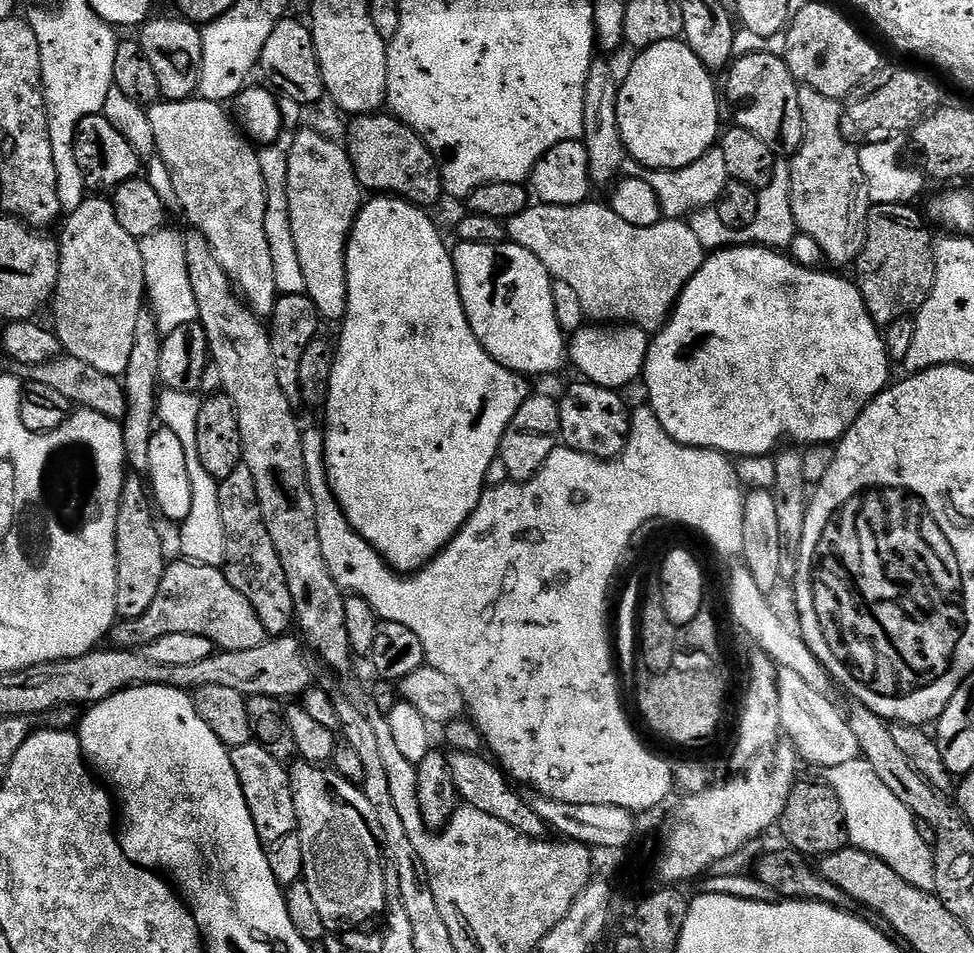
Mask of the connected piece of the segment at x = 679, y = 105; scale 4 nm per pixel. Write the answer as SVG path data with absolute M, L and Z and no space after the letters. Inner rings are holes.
M683 39L658 42L643 49L640 56L628 68L628 73L620 80L618 94L618 130L622 130L624 151L640 163L641 169L655 168L665 172L675 172L678 168L688 168L702 154L717 147L722 135L720 128L720 100L716 97L713 73L690 50Z

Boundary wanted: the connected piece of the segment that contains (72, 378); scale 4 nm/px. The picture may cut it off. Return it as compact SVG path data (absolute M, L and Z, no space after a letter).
M67 354L55 356L50 362L42 362L38 366L26 366L25 364L9 363L6 368L7 375L18 376L21 381L50 386L53 390L61 392L65 398L77 409L85 408L102 418L123 421L128 409L128 395L124 392L123 383L117 377L110 374L102 374L102 370L89 366L82 362L82 358L74 358Z

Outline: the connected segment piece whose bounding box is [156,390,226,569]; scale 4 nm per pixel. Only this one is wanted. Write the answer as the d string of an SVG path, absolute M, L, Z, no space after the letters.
M164 390L159 393L156 402L156 414L159 423L171 430L180 441L182 450L186 450L186 470L190 470L190 514L179 525L180 553L185 560L192 560L202 566L214 566L223 569L226 558L226 534L222 530L222 509L218 507L219 483L202 466L198 454L198 410L201 397L195 392Z

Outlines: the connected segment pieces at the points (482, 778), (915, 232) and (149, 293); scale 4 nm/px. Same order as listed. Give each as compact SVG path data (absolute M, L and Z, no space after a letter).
M452 752L448 756L450 762L450 775L454 777L456 793L460 795L461 801L469 808L482 810L482 814L490 814L490 818L498 818L506 822L514 830L526 834L535 840L545 839L550 829L538 814L534 814L531 803L523 800L518 793L512 789L510 781L504 777L504 772L496 764L491 764L484 754L466 754L465 752Z
M878 204L868 212L868 240L854 265L854 283L860 287L870 318L874 318L874 322L881 326L887 326L898 318L919 312L936 281L934 235L932 236L931 230L924 225L923 218L914 209L912 204Z
M161 230L149 236L139 237L144 267L144 290L147 303L156 316L161 333L178 330L183 324L195 324L199 321L198 301L194 299L194 286L186 266L184 236L181 233Z

